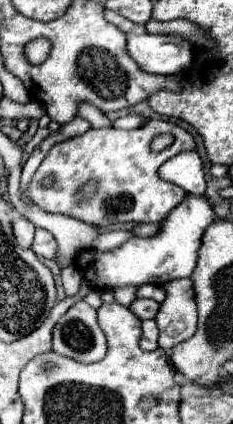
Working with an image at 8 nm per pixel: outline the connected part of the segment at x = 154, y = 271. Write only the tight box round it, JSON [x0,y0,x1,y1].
[77,195,215,289]

